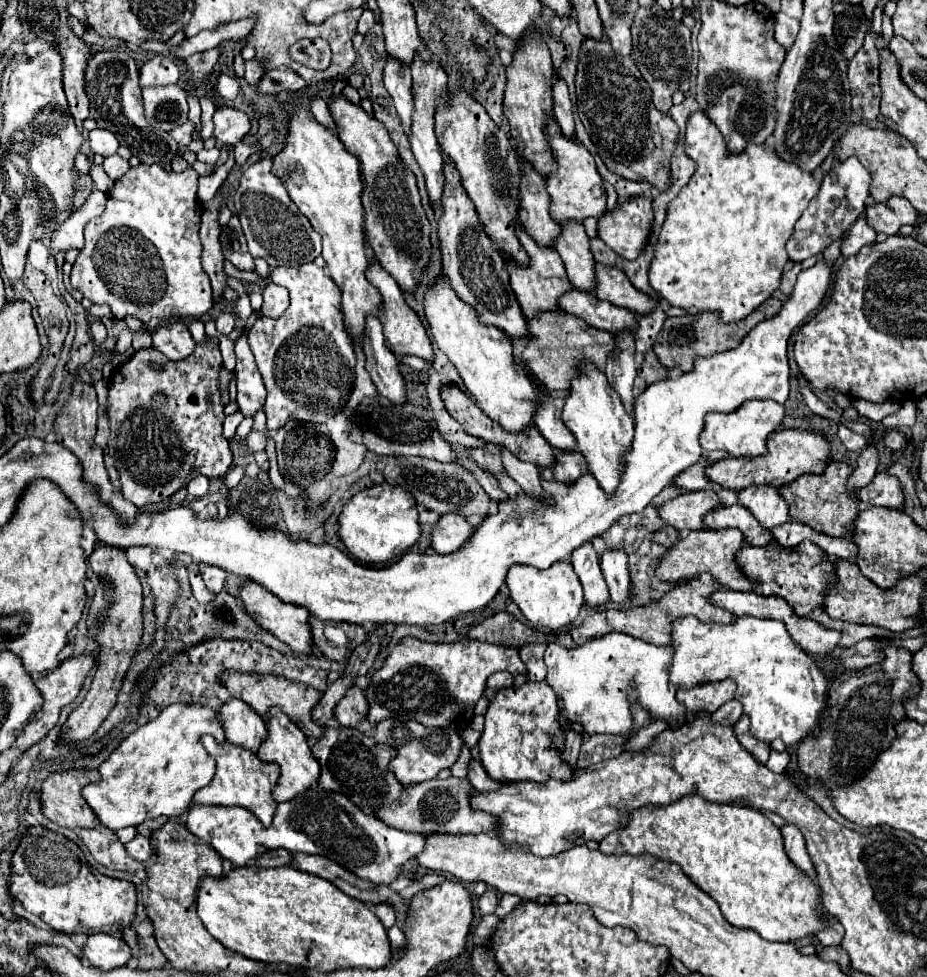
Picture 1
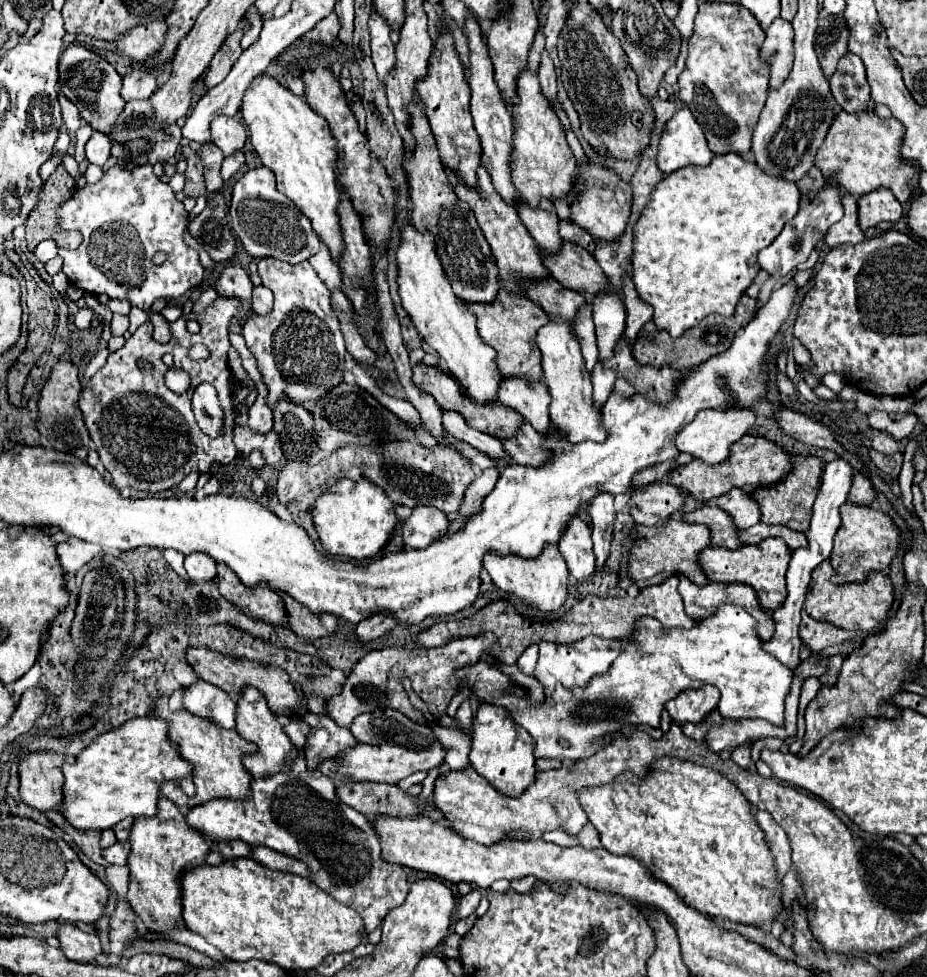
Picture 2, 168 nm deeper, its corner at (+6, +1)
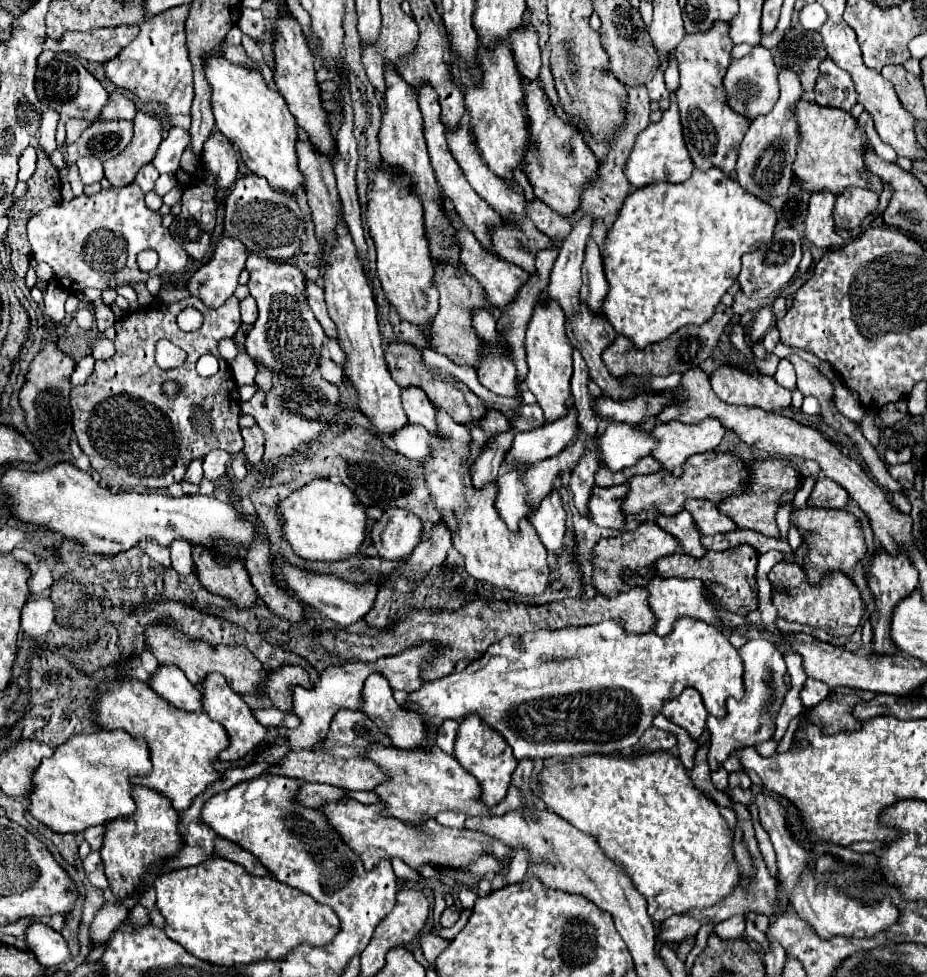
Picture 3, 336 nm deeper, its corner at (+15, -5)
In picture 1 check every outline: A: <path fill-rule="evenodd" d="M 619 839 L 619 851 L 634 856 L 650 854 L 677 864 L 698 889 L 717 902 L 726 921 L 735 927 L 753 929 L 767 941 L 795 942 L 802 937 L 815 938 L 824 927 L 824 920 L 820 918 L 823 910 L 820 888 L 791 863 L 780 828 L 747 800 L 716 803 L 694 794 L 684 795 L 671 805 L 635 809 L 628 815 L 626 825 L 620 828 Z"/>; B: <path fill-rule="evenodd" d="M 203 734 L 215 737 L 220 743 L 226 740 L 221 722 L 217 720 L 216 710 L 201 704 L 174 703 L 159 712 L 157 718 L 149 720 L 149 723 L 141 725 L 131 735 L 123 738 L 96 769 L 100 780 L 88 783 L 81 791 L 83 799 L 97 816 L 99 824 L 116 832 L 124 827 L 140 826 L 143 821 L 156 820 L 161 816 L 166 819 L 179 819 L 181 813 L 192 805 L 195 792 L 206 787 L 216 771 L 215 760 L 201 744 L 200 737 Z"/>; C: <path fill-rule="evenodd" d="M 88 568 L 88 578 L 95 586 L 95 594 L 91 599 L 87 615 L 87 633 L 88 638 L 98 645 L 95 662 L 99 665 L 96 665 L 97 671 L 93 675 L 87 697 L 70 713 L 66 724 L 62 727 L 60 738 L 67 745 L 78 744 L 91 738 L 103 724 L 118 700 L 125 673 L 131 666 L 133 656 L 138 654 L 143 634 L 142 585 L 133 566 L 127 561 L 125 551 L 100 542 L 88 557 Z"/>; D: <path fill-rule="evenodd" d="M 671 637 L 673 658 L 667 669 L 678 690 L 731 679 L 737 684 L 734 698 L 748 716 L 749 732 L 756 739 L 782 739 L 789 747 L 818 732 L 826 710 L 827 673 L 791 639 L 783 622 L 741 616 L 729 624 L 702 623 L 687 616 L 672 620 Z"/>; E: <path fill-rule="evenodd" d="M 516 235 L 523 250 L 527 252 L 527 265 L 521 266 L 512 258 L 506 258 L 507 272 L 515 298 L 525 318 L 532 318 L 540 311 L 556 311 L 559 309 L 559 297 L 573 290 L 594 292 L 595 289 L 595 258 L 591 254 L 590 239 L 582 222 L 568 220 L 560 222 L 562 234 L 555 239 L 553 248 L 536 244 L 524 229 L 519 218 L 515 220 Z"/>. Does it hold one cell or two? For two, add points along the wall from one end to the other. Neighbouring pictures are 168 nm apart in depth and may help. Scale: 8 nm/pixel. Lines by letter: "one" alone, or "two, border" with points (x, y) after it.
A: one
B: one
C: one
D: one
E: two, border (554, 247), (564, 265), (567, 278), (574, 287)

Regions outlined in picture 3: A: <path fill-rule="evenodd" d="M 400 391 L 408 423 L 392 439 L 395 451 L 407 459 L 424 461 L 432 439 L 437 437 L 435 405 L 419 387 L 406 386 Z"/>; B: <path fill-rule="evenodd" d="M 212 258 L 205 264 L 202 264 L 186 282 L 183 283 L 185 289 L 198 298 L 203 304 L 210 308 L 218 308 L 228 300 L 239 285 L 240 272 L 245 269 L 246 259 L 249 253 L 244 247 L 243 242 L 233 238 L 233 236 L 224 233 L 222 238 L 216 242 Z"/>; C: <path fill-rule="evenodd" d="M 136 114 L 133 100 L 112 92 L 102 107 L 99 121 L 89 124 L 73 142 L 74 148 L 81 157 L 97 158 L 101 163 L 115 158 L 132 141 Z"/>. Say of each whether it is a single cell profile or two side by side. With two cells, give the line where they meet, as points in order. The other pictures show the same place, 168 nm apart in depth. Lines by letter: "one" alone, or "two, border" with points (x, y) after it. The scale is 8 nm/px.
A: two, border (408, 423), (420, 424), (432, 438)
B: one
C: two, border (99, 121), (127, 120), (132, 122)

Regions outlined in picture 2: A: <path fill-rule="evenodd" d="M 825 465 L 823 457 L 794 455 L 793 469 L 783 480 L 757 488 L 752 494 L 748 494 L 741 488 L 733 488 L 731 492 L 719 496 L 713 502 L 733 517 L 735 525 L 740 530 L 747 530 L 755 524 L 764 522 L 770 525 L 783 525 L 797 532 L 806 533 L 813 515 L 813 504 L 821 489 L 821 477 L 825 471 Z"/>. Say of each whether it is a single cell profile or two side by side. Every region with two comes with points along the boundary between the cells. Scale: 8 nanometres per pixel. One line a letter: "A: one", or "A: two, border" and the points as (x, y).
A: two, border (752, 494), (752, 497), (759, 505), (761, 521)

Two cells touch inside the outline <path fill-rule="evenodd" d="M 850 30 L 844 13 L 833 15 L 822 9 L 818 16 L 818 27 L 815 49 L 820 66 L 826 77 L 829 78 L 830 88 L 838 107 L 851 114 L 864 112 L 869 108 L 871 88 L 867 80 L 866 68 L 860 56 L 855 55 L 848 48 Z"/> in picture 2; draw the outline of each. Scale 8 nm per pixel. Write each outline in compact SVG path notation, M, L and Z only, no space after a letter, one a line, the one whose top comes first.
M822 9L818 16L815 49L826 77L835 73L837 63L849 52L850 30L844 13L833 15Z
M847 52L842 56L835 73L829 78L830 88L838 107L851 114L864 112L869 108L871 88L866 68L860 56Z

